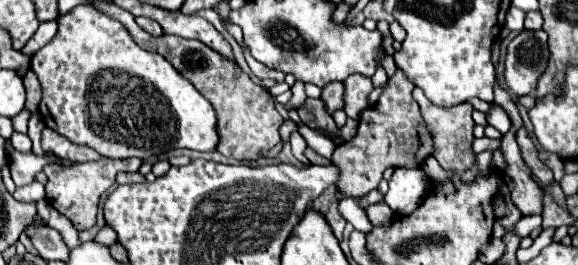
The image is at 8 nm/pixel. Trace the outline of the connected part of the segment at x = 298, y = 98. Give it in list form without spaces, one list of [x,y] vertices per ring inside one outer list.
[[[295,82],[295,86],[291,88],[291,92],[293,92],[291,100],[285,104],[285,110],[287,110],[287,112],[289,112],[289,110],[299,110],[299,108],[305,104],[305,100],[307,100],[301,82]]]

